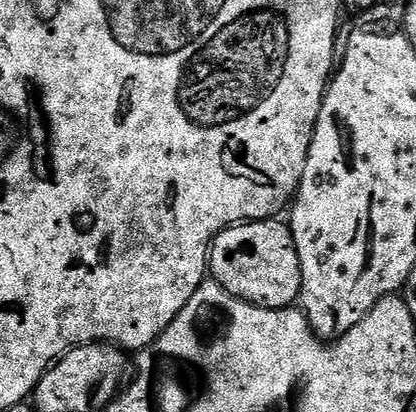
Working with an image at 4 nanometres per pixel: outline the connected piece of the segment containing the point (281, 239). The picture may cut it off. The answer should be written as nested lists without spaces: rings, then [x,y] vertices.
[[[277,217],[255,219],[219,232],[213,239],[213,246],[209,248],[208,274],[227,294],[233,296],[234,299],[241,299],[244,303],[253,303],[257,307],[267,309],[293,307],[301,294],[301,266],[293,234],[289,232],[288,222]]]

